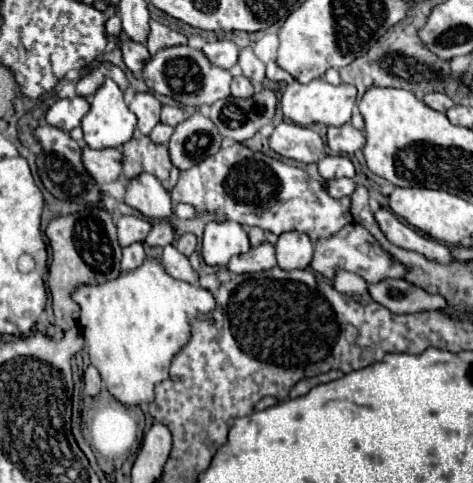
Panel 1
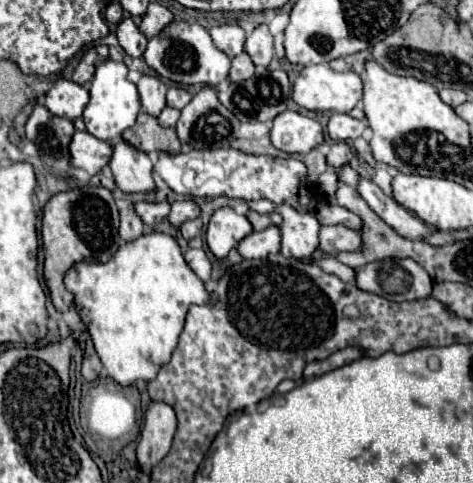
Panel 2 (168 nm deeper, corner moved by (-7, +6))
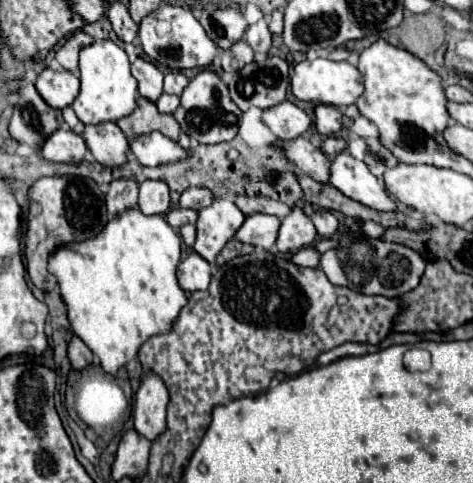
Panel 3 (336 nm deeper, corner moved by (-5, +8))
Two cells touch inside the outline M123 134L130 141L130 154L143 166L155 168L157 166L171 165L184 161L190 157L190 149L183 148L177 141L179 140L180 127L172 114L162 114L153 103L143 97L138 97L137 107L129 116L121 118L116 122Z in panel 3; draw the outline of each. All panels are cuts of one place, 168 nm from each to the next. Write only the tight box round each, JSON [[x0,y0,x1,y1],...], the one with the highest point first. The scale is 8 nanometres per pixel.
[[116,97,180,141],[130,131,190,168]]

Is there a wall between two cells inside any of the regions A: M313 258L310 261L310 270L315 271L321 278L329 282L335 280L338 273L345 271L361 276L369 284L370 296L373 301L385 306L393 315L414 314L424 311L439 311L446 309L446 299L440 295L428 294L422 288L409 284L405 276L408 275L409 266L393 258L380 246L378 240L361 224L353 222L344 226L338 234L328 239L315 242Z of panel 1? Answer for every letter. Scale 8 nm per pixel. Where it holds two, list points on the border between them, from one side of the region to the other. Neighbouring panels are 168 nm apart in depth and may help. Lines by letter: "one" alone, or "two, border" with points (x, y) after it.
A: two, border (404, 279), (387, 278), (369, 285)

